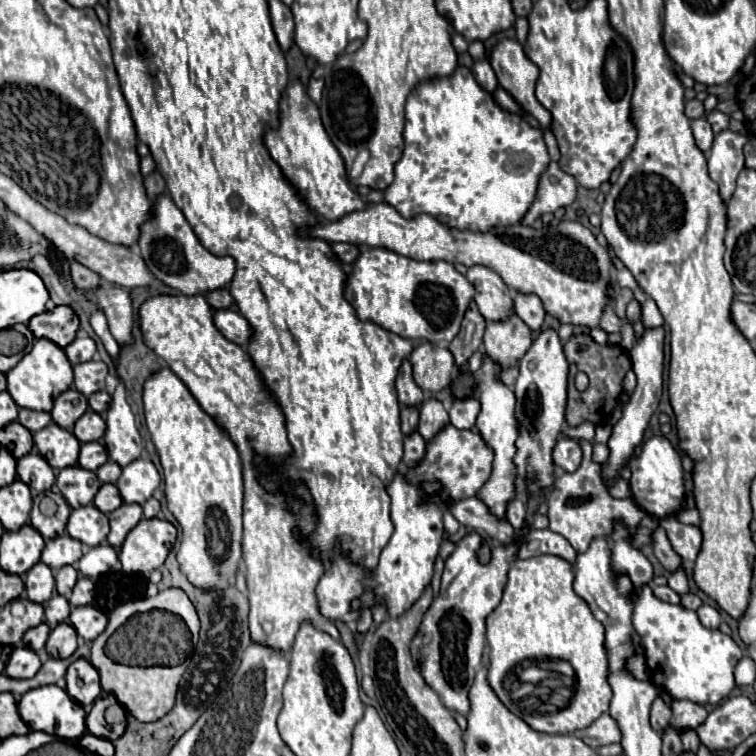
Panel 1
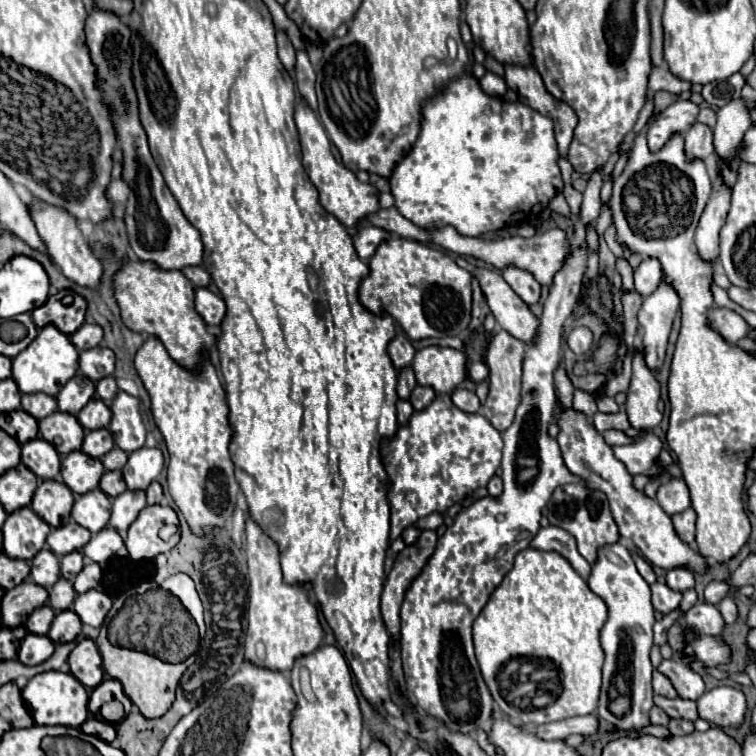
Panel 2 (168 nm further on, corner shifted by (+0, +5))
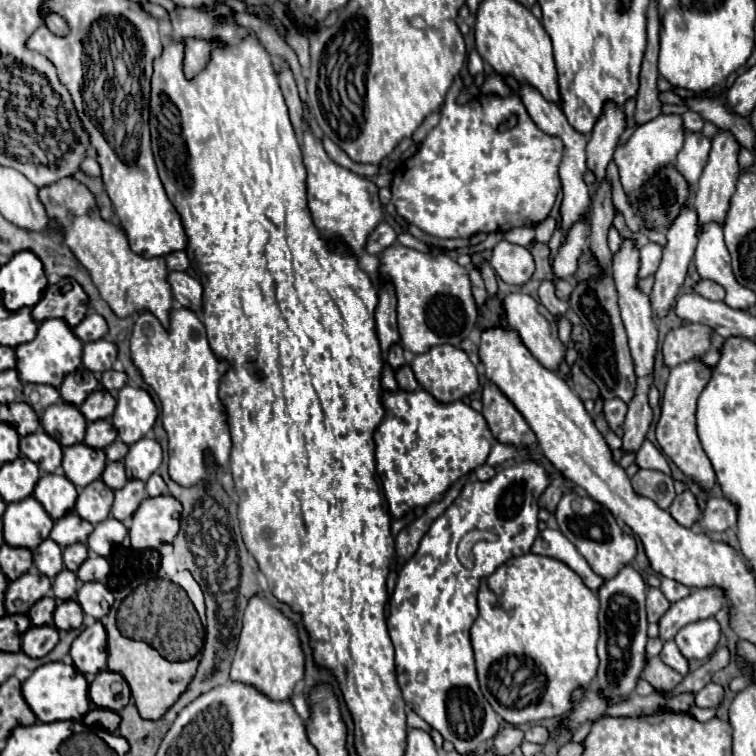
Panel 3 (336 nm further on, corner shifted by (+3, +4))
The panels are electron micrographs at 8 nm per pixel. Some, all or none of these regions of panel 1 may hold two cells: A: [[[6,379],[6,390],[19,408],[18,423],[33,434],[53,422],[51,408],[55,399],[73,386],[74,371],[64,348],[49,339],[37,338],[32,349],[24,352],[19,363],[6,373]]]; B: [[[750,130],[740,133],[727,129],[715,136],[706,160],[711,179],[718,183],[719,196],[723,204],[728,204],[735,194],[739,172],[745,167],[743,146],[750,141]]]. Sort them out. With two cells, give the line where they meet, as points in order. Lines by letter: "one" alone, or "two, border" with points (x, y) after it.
A: two, border (19, 409), (26, 407), (33, 410), (47, 410), (49, 412)
B: one

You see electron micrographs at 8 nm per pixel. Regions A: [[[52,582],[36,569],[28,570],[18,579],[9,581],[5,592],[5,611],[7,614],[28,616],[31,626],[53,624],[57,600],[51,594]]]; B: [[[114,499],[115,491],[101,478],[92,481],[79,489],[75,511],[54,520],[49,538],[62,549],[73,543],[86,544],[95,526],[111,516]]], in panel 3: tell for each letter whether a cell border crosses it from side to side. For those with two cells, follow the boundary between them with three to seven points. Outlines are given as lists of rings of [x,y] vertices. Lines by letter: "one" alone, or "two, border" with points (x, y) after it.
A: two, border (51, 594), (46, 594), (40, 598), (30, 608), (27, 615)
B: two, border (75, 510), (81, 518), (88, 520), (94, 526)

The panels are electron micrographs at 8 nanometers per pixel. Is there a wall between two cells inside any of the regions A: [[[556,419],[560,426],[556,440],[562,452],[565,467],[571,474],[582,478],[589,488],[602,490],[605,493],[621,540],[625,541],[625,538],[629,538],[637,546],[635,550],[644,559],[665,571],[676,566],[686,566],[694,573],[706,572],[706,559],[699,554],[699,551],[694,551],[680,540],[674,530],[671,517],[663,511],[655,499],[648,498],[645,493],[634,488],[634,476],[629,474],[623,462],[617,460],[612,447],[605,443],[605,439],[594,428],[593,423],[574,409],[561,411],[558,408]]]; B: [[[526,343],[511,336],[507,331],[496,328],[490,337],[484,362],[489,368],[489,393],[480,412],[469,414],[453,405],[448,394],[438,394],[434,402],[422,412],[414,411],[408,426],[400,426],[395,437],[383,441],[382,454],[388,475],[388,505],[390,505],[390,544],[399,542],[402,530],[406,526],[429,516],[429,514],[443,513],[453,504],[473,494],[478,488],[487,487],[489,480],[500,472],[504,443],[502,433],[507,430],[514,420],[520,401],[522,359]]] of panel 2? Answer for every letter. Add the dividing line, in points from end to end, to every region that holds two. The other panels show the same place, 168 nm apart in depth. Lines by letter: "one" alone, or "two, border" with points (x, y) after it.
A: one
B: two, border (480, 412), (490, 423), (501, 433)

